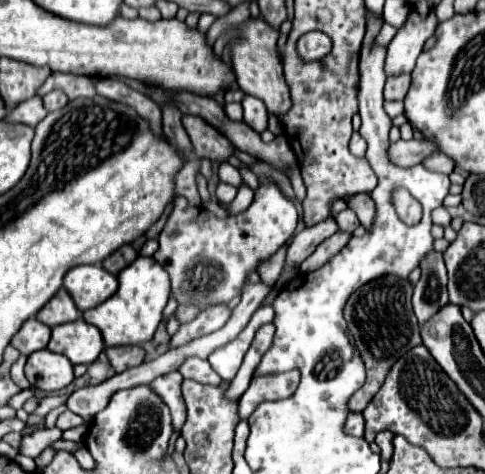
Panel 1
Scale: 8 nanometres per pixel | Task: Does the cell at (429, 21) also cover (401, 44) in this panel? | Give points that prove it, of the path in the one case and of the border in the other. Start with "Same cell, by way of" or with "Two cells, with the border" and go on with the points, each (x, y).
Same cell, by way of (420, 38)

